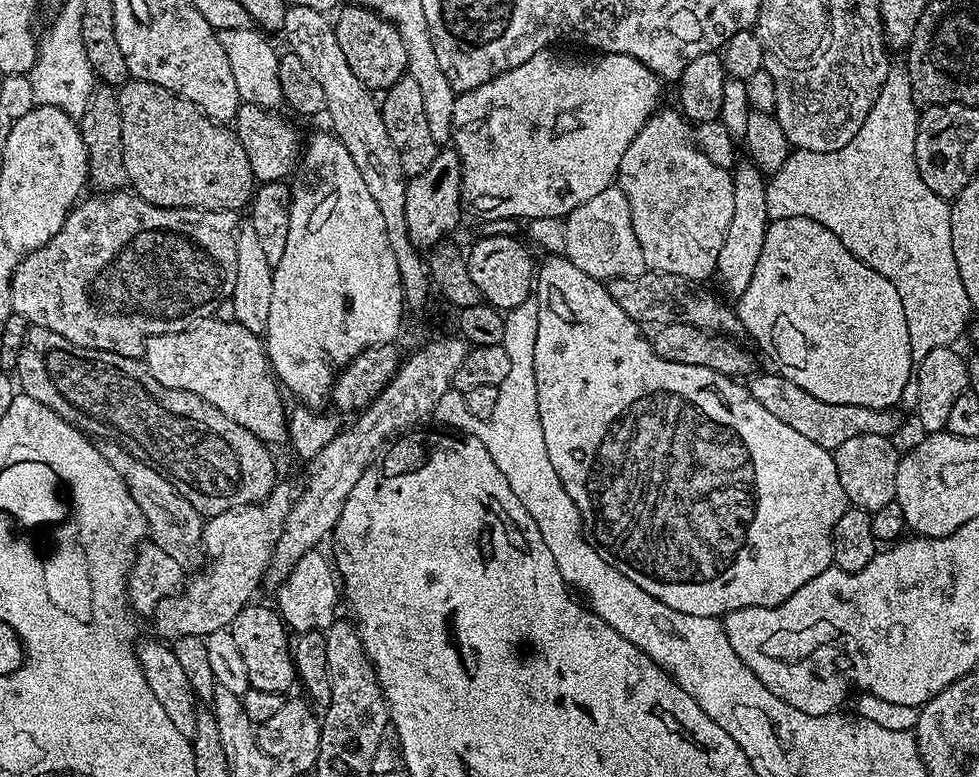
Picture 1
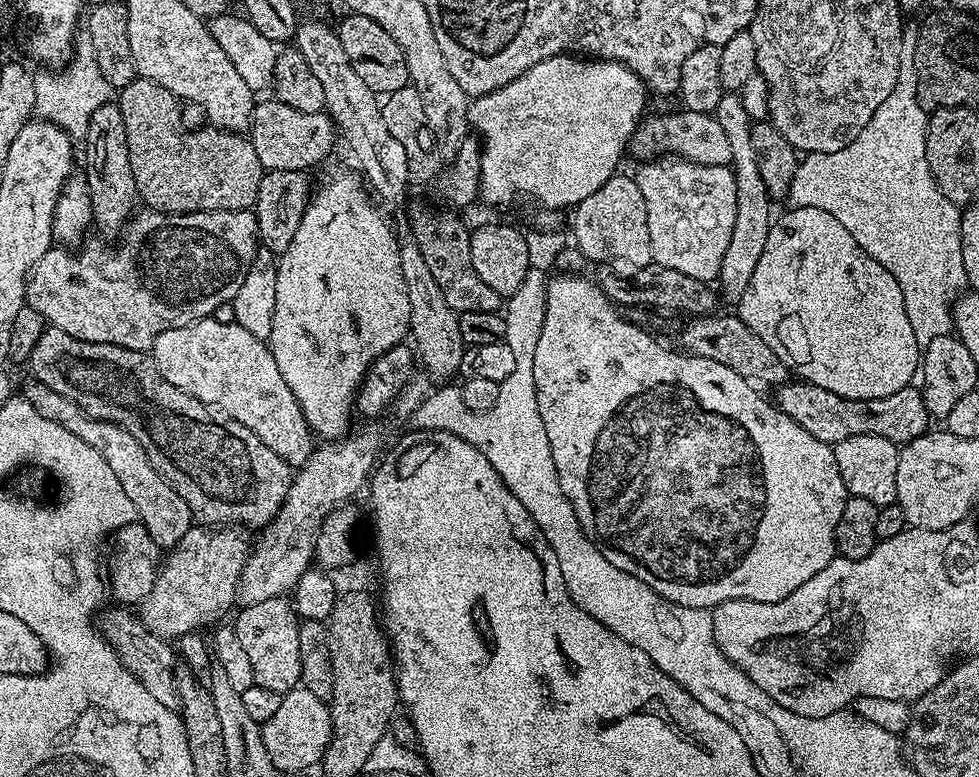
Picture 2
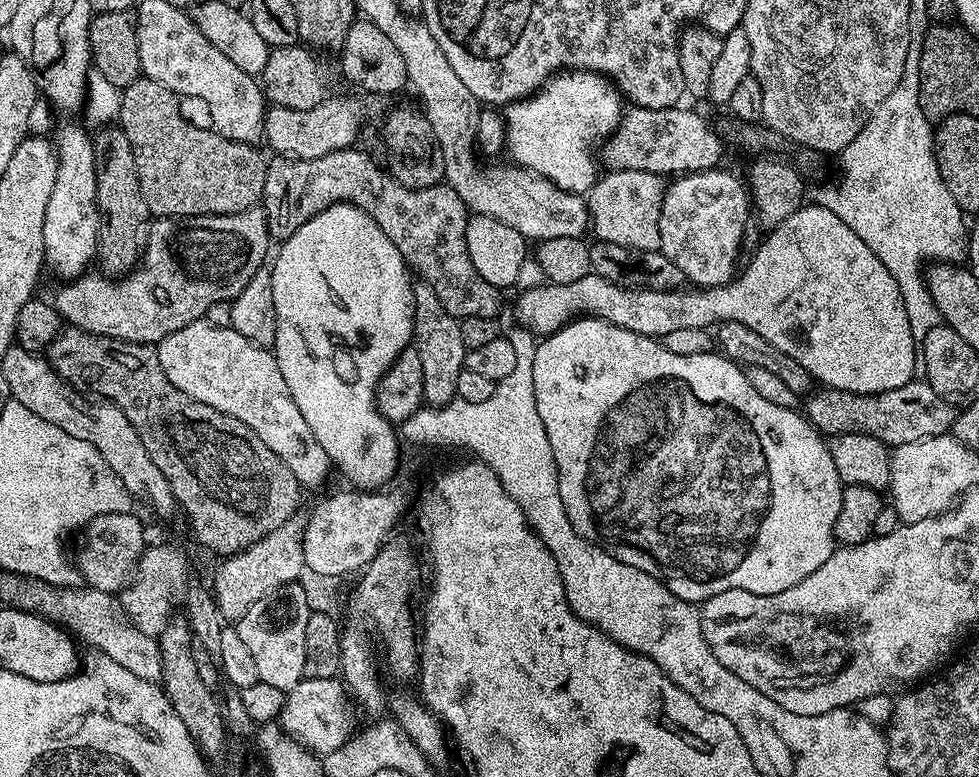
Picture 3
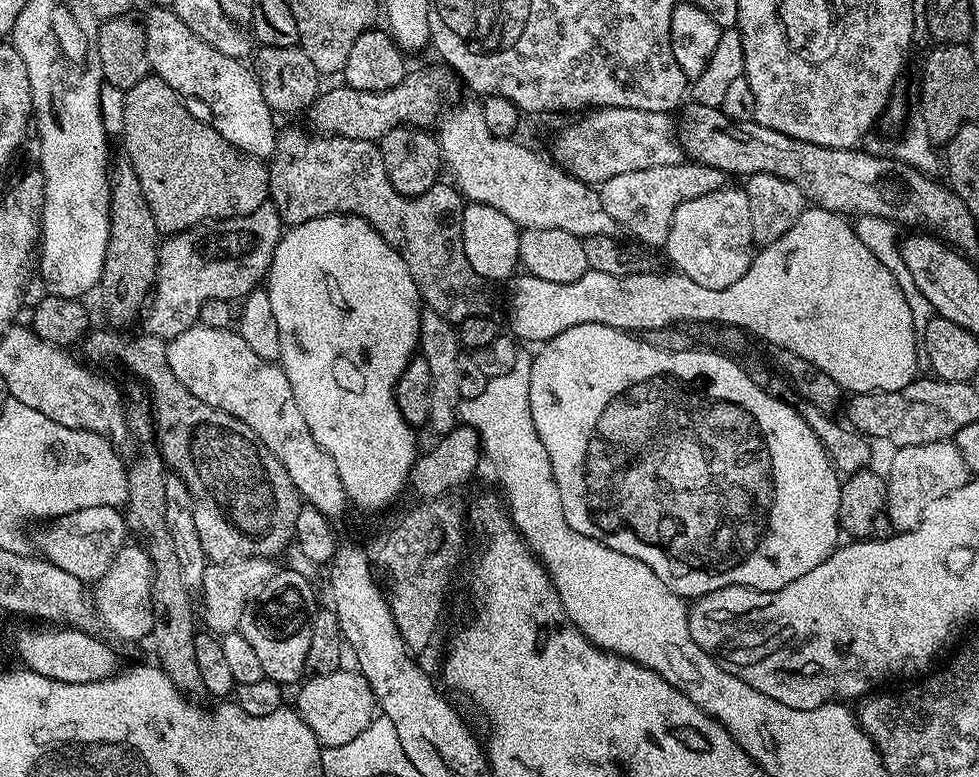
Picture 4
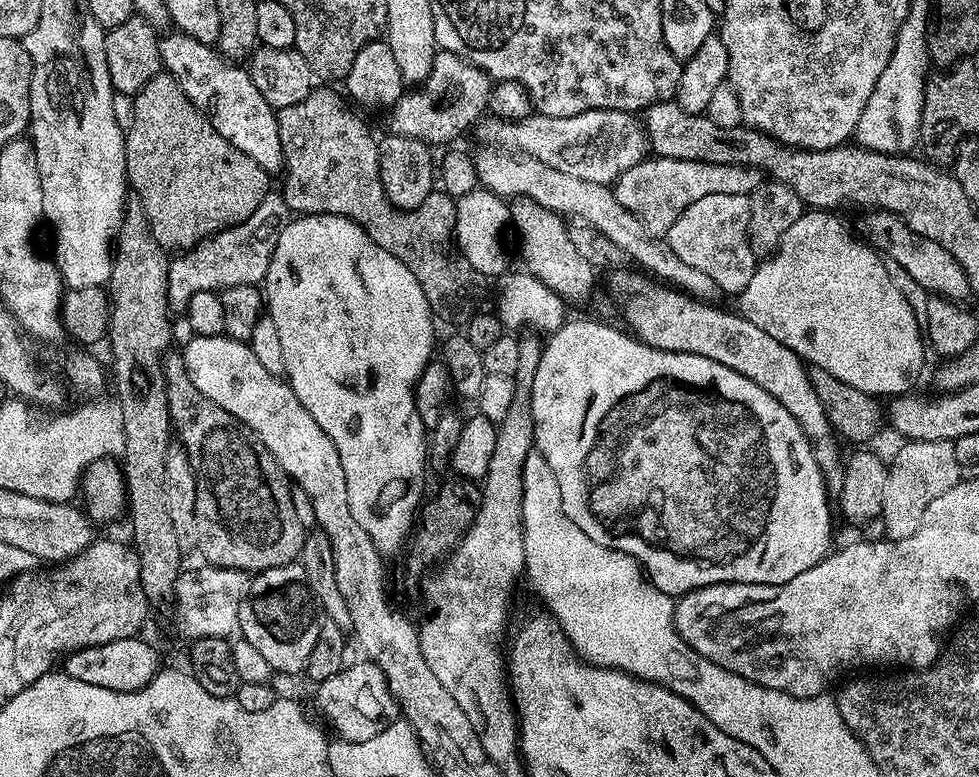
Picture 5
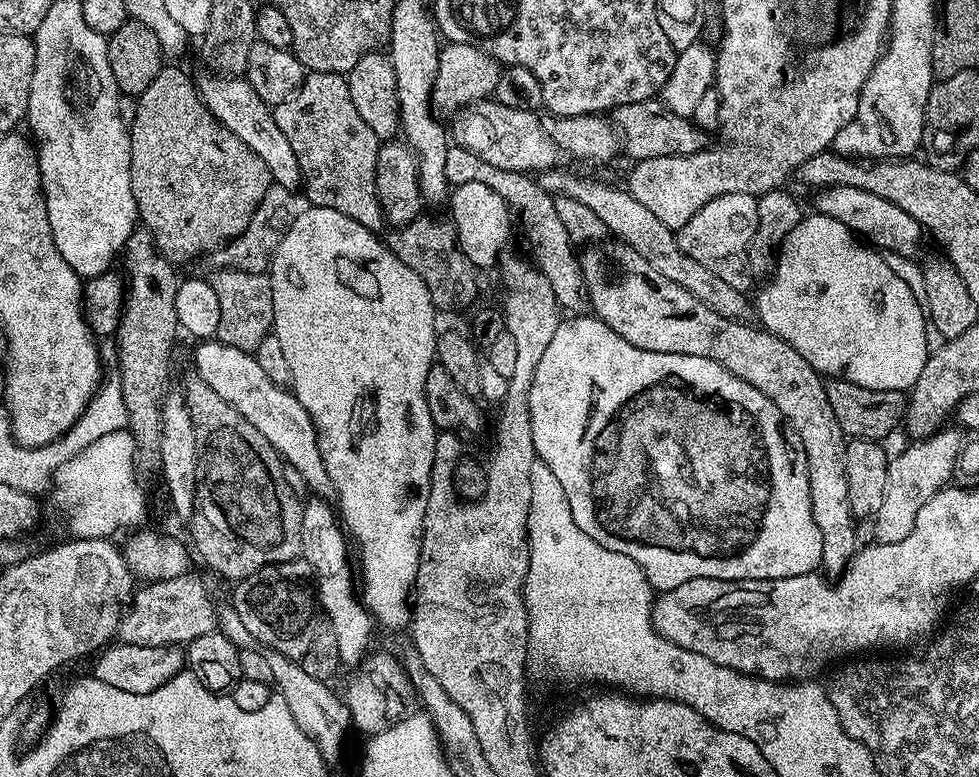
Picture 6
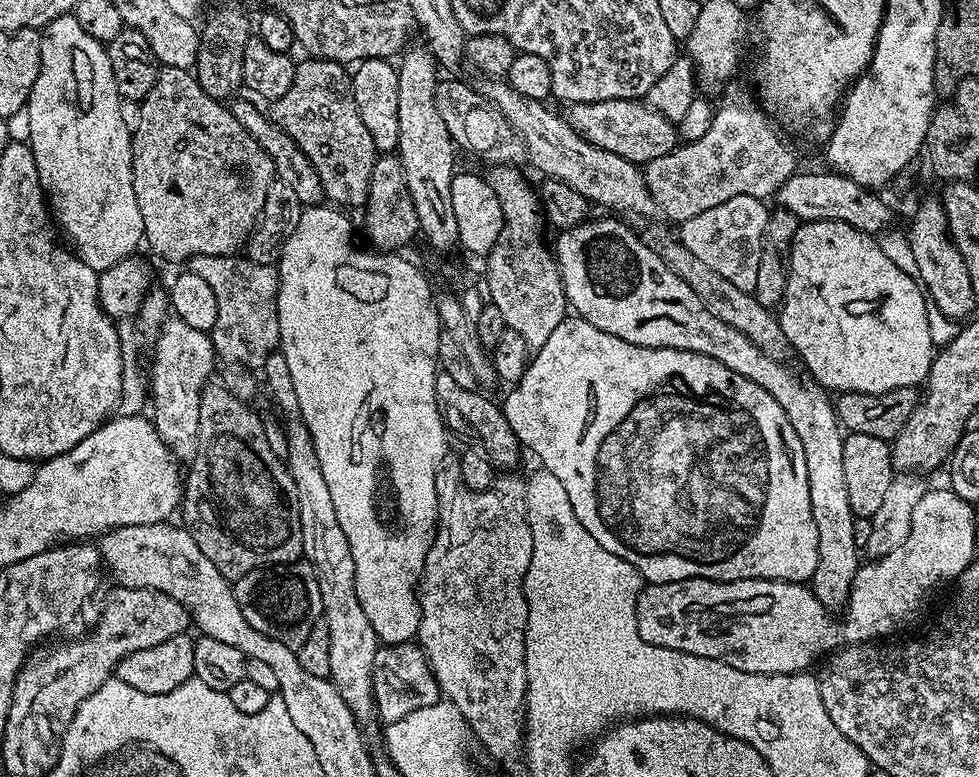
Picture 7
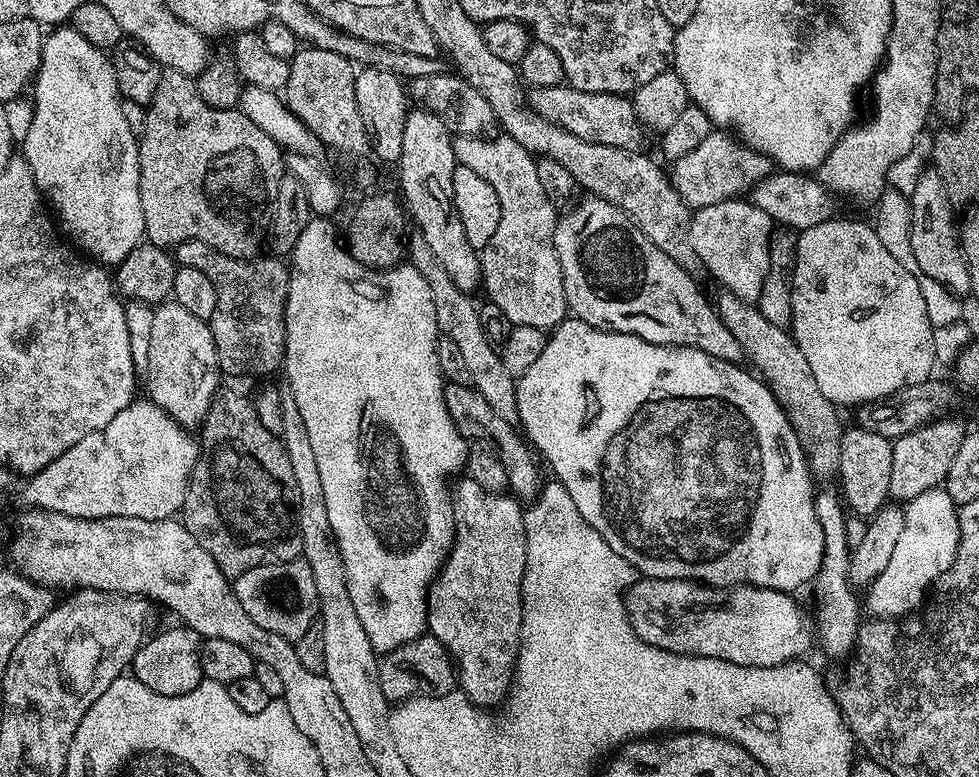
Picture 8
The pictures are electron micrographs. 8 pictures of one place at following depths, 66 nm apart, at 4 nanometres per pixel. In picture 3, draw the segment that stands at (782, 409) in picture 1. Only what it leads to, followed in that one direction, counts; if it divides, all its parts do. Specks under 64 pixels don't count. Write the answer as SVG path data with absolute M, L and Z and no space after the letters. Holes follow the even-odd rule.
M914 378L906 386L898 386L898 390L886 390L876 394L854 394L837 388L824 388L813 391L807 397L806 403L808 420L825 437L870 435L887 446L945 435L956 420L957 413L957 409L951 408L948 405L951 403L938 395L923 378Z

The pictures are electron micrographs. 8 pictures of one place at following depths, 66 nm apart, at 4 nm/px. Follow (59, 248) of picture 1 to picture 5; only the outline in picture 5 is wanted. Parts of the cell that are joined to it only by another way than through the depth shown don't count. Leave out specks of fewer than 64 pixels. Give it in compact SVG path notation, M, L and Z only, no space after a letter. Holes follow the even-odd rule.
M269 190L266 198L258 202L258 210L254 210L250 218L207 236L193 248L173 255L168 265L169 309L186 309L196 291L219 293L230 287L263 285L264 276L270 266L270 258L274 254L274 246L278 246L280 231L289 219L290 213L283 195L279 191Z

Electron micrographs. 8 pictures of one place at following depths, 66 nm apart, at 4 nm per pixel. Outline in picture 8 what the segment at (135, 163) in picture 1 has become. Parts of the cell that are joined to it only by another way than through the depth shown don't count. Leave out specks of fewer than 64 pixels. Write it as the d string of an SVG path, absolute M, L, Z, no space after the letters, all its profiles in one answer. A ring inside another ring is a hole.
M165 68L158 78L154 98L146 105L138 143L140 197L147 243L172 250L187 240L201 240L215 252L239 258L252 258L260 252L260 243L263 245L266 240L272 200L278 194L278 182L282 182L286 174L285 153L266 130L258 130L239 107L218 110L206 106L193 77Z

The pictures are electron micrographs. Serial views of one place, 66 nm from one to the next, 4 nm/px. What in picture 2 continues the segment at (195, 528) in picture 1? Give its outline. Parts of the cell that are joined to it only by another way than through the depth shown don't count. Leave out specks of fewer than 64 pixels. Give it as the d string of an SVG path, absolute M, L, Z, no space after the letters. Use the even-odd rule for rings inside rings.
M29 384L28 389L23 389L24 399L30 401L44 418L66 426L66 430L70 430L70 434L78 434L78 438L82 438L86 446L94 446L94 450L98 450L98 454L106 458L110 470L114 470L122 491L130 497L130 503L134 505L137 521L144 525L150 538L154 538L154 542L162 550L175 548L184 539L186 530L194 526L192 511L190 506L186 506L184 499L168 485L164 475L150 462L140 443L120 425L113 424L111 420L89 416L79 404L50 390L44 384Z

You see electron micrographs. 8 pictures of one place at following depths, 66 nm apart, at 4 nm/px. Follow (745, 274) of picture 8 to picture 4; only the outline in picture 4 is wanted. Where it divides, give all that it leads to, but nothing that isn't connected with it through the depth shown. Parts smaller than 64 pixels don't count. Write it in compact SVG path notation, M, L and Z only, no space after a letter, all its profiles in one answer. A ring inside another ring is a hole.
M725 186L682 202L670 222L666 251L672 259L671 267L686 278L694 278L698 286L726 290L726 286L738 282L738 278L746 274L754 255L750 202L743 187Z

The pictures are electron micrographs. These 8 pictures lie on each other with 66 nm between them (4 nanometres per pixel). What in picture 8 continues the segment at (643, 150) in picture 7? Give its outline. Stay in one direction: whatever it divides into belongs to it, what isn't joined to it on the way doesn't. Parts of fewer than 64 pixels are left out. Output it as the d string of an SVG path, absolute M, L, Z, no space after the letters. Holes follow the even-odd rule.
M567 83L545 88L529 87L526 104L533 112L546 118L546 122L554 122L554 126L574 134L574 138L582 138L591 144L636 150L646 135L631 99L619 92L583 92L569 88Z

